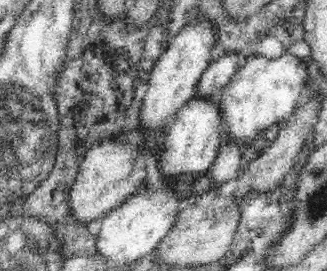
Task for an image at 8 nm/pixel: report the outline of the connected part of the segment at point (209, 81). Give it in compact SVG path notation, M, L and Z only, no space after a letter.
M227 48L226 53L217 60L212 61L197 82L195 97L209 97L209 95L222 90L226 83L237 73L243 59L239 53Z

